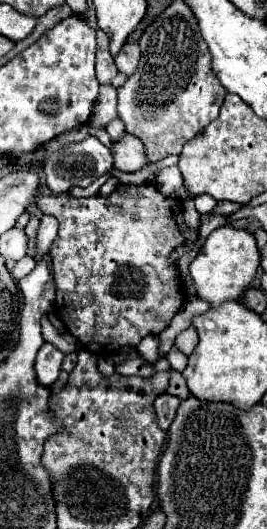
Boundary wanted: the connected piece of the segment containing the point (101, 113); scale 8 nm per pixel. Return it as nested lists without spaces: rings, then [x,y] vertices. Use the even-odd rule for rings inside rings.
[[[101,85],[89,125],[95,129],[105,129],[115,117],[117,117],[117,89],[111,85]]]

